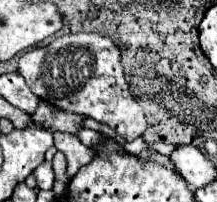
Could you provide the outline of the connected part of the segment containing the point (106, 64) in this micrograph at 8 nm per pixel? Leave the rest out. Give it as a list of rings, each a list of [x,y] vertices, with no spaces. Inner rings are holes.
[[[100,33],[66,35],[54,39],[46,47],[36,47],[20,57],[18,71],[24,75],[30,91],[40,99],[52,101],[52,105],[60,109],[92,117],[112,127],[126,141],[134,141],[148,127],[142,107],[126,85],[118,45]]]

